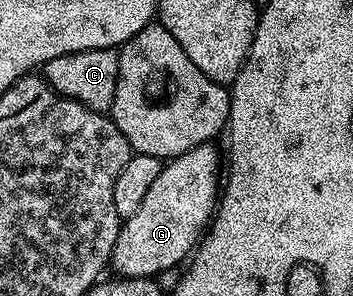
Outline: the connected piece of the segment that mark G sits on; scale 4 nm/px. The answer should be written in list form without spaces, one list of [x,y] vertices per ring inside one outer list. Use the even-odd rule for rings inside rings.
[[[214,142],[197,145],[189,149],[189,153],[170,160],[161,173],[157,173],[137,213],[122,220],[109,264],[116,276],[124,279],[156,277],[163,270],[178,268],[194,252],[208,230],[221,194],[219,151],[215,146]]]

